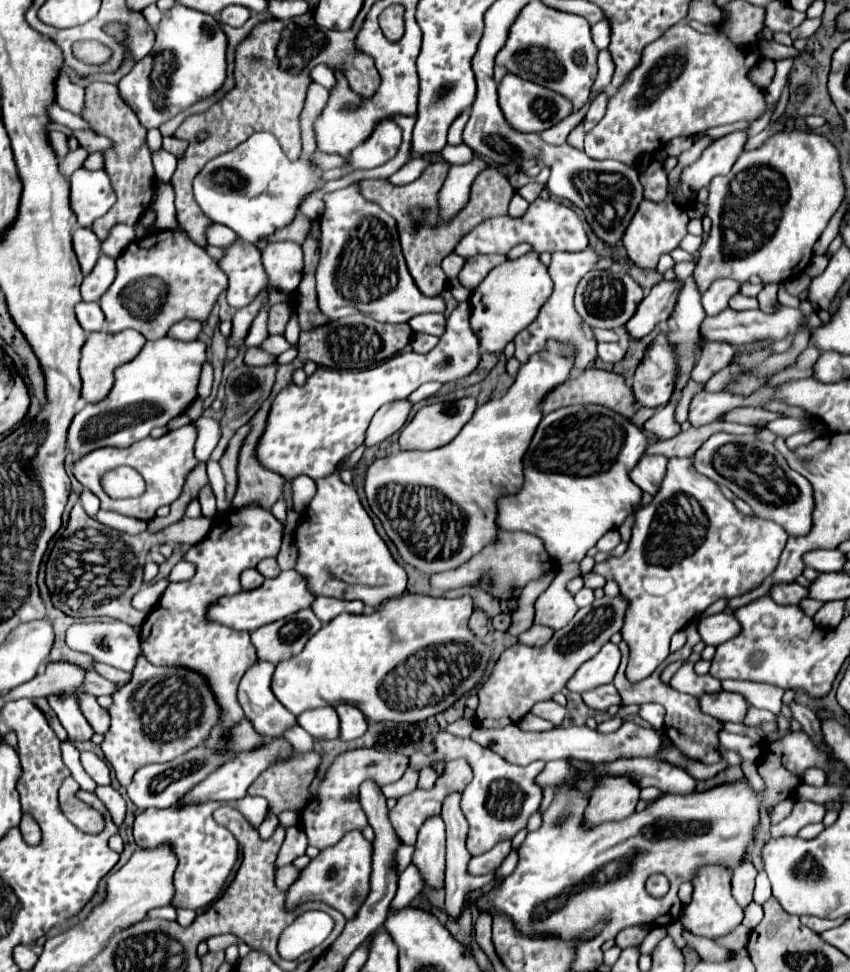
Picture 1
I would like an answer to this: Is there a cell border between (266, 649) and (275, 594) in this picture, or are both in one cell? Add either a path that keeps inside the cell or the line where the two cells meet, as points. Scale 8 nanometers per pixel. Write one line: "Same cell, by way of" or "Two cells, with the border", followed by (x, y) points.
Two cells, with the border (250, 634), (255, 629), (259, 629), (259, 627), (279, 619), (284, 619), (300, 611), (302, 608), (310, 607)

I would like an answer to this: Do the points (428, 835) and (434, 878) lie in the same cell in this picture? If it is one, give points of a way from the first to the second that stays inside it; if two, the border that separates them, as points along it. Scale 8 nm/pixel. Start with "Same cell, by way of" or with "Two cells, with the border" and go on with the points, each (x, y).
Same cell, by way of (430, 856)

